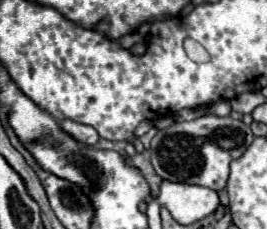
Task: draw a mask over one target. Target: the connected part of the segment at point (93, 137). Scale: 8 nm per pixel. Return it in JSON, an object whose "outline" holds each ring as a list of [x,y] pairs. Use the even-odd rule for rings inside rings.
{"outline":[[[63,120],[61,122],[63,130],[69,132],[73,138],[77,138],[79,142],[83,144],[89,144],[89,146],[95,146],[99,142],[99,134],[93,126],[87,126],[87,124],[79,124],[75,120]]]}

